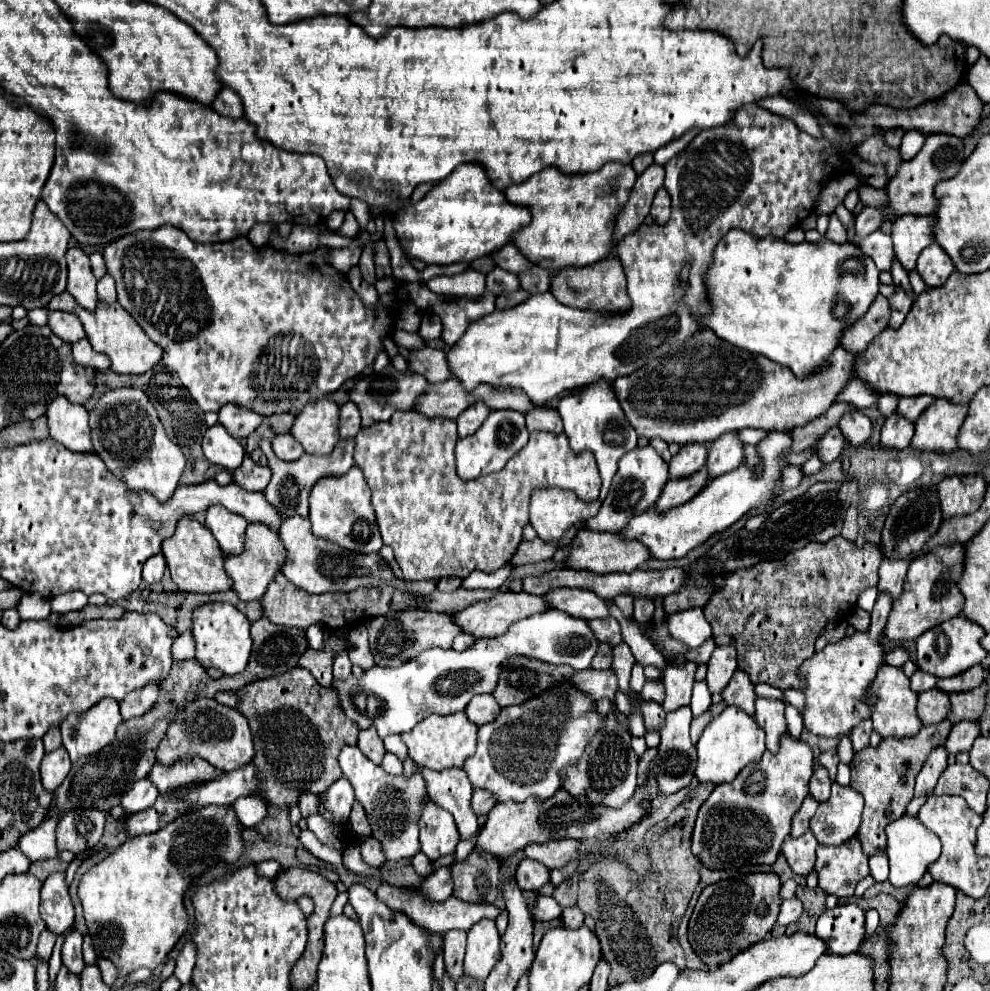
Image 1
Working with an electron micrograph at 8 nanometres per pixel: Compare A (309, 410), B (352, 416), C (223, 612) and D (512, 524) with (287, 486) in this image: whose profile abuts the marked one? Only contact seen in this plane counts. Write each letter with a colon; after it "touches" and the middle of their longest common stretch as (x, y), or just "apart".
A: touches (323, 455)
B: touches (346, 439)
C: apart
D: touches (353, 452)

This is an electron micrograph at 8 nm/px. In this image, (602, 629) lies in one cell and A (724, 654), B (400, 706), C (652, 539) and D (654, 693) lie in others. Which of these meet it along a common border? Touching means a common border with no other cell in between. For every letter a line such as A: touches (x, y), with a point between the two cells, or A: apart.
A: apart
B: touches (592, 632)
C: apart
D: apart

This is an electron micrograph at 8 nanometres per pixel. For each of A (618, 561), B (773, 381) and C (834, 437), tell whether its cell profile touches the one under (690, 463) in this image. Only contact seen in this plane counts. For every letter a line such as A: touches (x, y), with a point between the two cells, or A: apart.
A: apart
B: touches (695, 442)
C: apart

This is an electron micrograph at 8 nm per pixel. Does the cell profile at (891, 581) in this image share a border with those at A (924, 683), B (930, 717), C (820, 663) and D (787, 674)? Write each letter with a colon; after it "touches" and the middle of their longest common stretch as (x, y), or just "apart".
A: apart
B: apart
C: touches (888, 594)
D: touches (878, 571)

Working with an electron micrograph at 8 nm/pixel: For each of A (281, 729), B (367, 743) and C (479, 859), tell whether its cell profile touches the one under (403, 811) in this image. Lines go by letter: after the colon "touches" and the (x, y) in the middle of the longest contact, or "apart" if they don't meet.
A: touches (337, 757)
B: touches (366, 756)
C: apart

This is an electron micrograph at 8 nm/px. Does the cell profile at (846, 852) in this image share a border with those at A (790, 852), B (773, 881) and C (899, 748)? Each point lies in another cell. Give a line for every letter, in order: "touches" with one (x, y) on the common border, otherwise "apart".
A: touches (815, 856)
B: apart
C: touches (861, 847)

